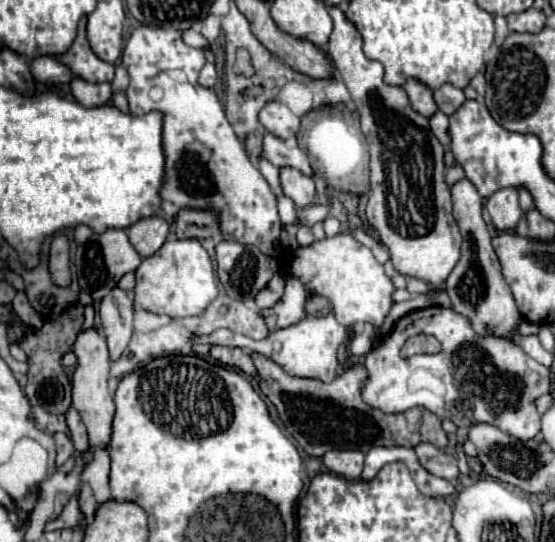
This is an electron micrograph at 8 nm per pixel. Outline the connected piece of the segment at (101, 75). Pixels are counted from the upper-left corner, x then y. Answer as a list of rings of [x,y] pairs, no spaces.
[[[86,17],[80,19],[78,25],[78,35],[70,49],[62,55],[56,57],[62,65],[66,65],[76,77],[90,81],[90,83],[102,83],[102,81],[112,81],[114,77],[114,65],[100,61],[100,57],[94,55],[90,49],[90,43],[86,39]]]

